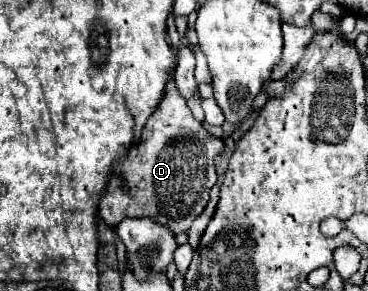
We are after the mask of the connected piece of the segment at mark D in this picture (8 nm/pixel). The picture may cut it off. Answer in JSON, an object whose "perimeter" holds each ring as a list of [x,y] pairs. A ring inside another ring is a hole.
{"perimeter":[[[171,79],[161,105],[143,127],[139,145],[129,151],[125,161],[117,163],[117,175],[109,181],[109,189],[99,203],[101,219],[115,227],[125,217],[149,217],[173,233],[189,231],[209,201],[209,191],[217,181],[213,161],[221,151],[223,139],[203,129]]]}

